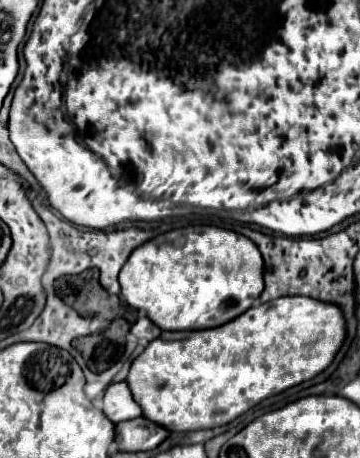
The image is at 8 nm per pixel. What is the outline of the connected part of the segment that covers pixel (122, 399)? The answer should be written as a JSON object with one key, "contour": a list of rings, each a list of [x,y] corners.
{"contour":[[[116,382],[106,388],[104,398],[102,398],[102,412],[114,424],[142,416],[142,410],[134,402],[126,382]]]}

